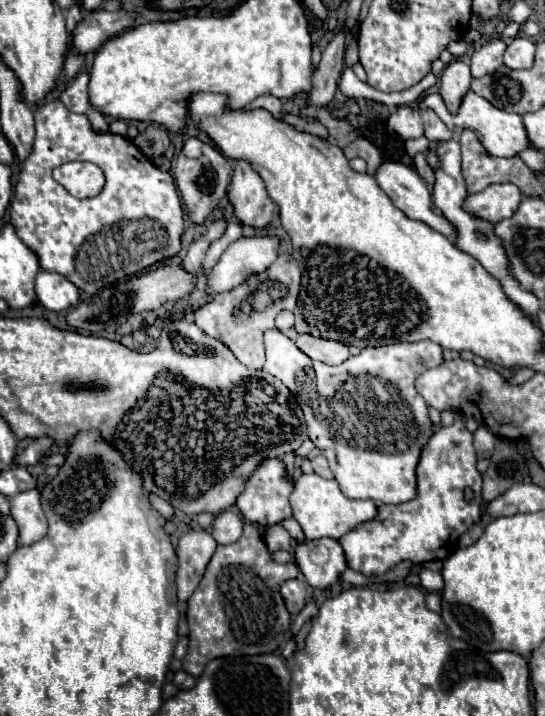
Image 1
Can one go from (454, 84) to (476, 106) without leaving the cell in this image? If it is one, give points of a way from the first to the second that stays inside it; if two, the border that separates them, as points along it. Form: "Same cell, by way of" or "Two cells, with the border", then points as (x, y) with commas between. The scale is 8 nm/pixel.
Two cells, with the border (439, 93), (446, 104), (446, 109), (452, 115), (457, 115), (466, 93), (470, 90)

